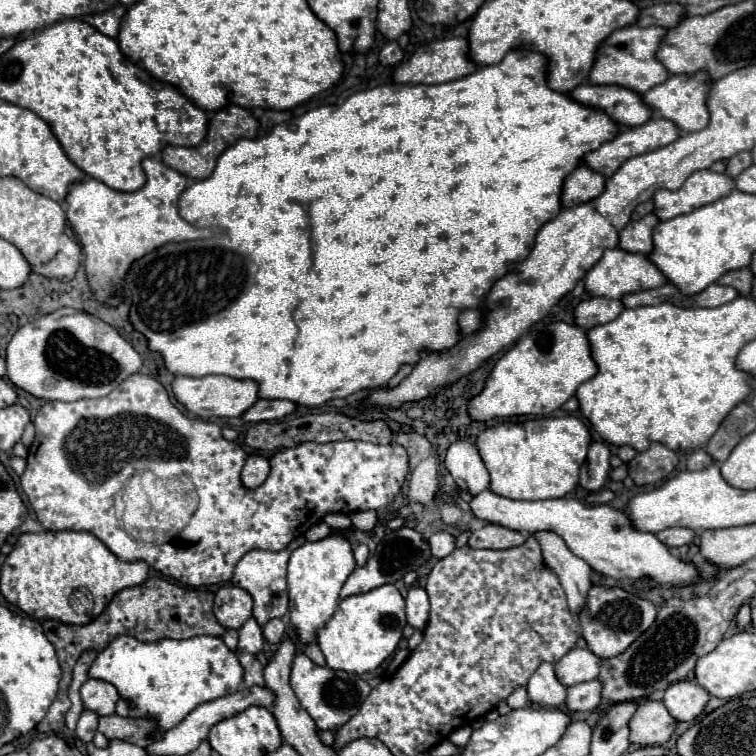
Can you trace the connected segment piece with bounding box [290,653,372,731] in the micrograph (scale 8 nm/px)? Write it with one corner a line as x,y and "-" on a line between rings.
304,653
294,657
290,685
292,685
300,705
314,719
316,727
318,729
332,729
332,731
336,731
344,723
348,723
358,713
362,701
372,691
372,687
362,677
358,677
356,673
346,673
346,671
334,671
330,667
320,667
320,665
312,663

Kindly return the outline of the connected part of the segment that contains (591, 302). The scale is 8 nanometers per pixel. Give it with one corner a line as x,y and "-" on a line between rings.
592,297
586,301
580,301
574,309
574,323
582,329
592,329
596,325
608,323
620,315
624,305
620,299
608,299
608,297

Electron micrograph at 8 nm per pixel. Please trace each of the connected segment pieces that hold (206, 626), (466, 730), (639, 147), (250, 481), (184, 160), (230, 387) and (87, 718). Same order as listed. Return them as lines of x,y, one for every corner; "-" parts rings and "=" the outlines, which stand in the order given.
148,577
142,585
122,589
114,595
114,599
108,603
108,607
90,623
86,625
66,625
56,619
46,619
42,623
44,635
48,641
52,641
60,667
62,667
62,681
58,689
58,697
54,699
50,711
46,713
44,721
36,727
40,733
56,733
64,727
64,713
70,709
68,699
68,687
72,681
72,669
78,661
78,657
88,651
102,651
110,641
114,641
120,635
132,635
142,643
156,643
160,639
190,639
196,635
216,635
222,637
226,633
226,627
220,625
212,613
214,595
208,589
192,589
178,585
174,581
168,581
164,577
=
463,725
462,727
455,729
450,734
448,739
450,739
450,741
456,746
464,748
466,746
466,743
468,743
471,734
472,734
472,728
469,725
=
654,117
654,119
650,119
650,121
644,123
644,125
620,129
620,133
618,133
612,141
608,141
608,143
600,145
596,151
584,155
584,163
586,163
590,169
602,173
604,177
612,177
612,173
616,173
616,169
620,169
620,165
622,165
624,161
628,161
628,159
632,159
632,157
636,157
636,155
654,151
654,149
658,149
658,147
670,145
670,143
674,143
678,137
680,137
680,129
678,129
676,123
672,123
672,121
664,119
664,117
=
250,455
244,463
244,469
242,469
242,483
248,489
254,489
266,481
268,473
270,473
268,459
262,455
=
230,105
230,107
224,107
222,111
218,111
216,115
214,115
214,119
210,121
210,125
208,125
208,135
206,135
206,139
198,145
198,147
174,147
174,145
168,145
168,147
164,147
164,151
162,151
162,161
168,165
168,167
172,167
172,169
176,169
176,171
180,171
182,175
186,175
186,177
190,177
190,179
208,179
210,175
212,175
212,171
214,171
214,167
216,167
216,159
220,157
220,153
224,151
224,149
228,149
228,145
232,145
234,141
238,141
238,139
254,139
256,135
258,135
258,119
254,119
252,115
250,115
250,111
246,111
246,109
242,109
242,107
238,107
238,105
=
226,375
176,377
172,383
176,399
200,417
240,417
258,401
258,383
252,379
234,379
=
84,709
82,715
80,715
80,719
78,719
78,725
76,725
76,735
78,735
84,743
88,743
88,741
92,741
94,733
96,733
96,727
98,727
98,717
96,717
96,713
92,713
90,709

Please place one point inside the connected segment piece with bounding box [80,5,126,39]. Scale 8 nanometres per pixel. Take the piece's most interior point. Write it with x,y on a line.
107,22

